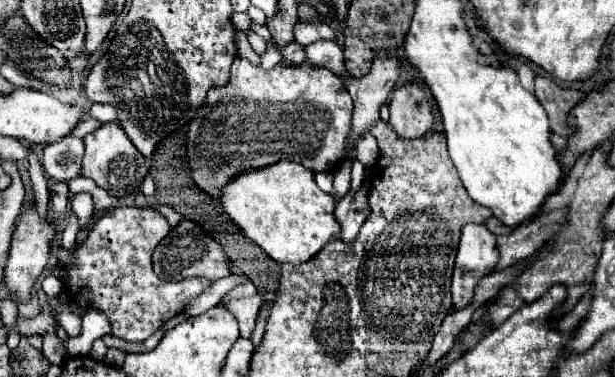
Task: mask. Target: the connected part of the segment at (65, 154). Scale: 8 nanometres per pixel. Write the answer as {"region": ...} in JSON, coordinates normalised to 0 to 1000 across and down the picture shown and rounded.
{"region":[[[102,363],[86,385],[70,395],[70,443],[80,469],[93,480],[112,480],[132,469],[132,422],[135,422],[135,374],[128,363]]]}

